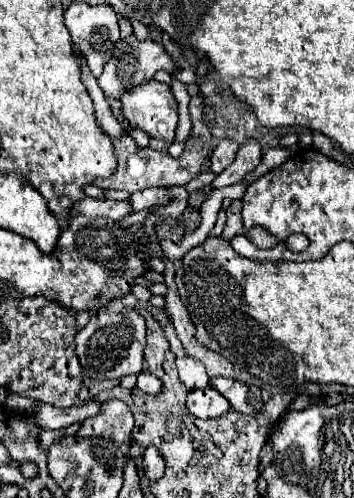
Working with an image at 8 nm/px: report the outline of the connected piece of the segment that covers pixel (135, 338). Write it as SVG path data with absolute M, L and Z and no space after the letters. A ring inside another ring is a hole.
M102 308L76 334L76 354L80 358L84 374L92 380L108 380L108 378L122 378L126 374L140 374L142 362L144 362L144 354L142 354L144 346L146 346L146 324L144 324L144 318L136 310L122 310L122 312L114 314L106 308Z

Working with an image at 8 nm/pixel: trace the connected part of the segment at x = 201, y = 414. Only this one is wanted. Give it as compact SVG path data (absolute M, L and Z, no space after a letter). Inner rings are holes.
M210 384L206 388L190 390L186 398L186 406L198 418L218 418L230 410L230 404L226 404L226 398Z

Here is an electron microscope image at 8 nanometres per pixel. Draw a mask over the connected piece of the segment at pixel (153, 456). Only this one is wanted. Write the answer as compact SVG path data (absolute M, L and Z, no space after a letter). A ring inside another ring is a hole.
M154 446L146 448L146 452L144 452L144 466L146 466L146 476L150 478L150 482L156 482L164 474L166 462L164 462L164 456L160 454L158 448L154 448Z

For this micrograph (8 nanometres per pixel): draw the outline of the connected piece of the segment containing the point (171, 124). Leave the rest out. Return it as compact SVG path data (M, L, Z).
M150 80L132 88L122 98L122 114L152 138L172 142L176 136L178 102L168 84Z

